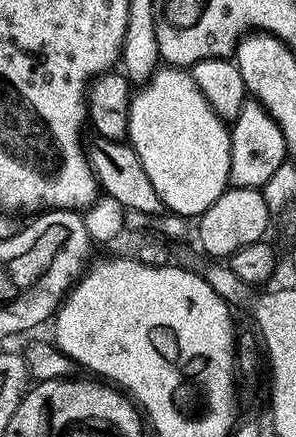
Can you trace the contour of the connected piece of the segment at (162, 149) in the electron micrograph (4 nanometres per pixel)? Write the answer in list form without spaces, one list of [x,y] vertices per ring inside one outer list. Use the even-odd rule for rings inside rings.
[[[160,66],[149,80],[135,89],[128,106],[128,135],[131,148],[145,167],[146,175],[157,190],[169,213],[185,218],[199,218],[229,187],[230,181],[230,128],[213,110],[210,102],[198,90],[191,75],[175,66]]]

